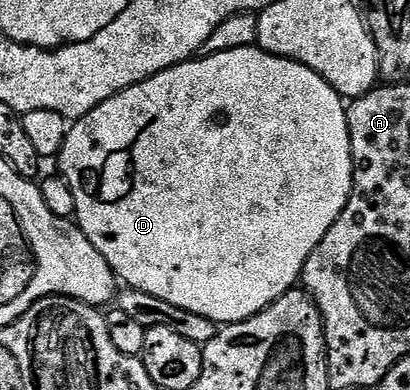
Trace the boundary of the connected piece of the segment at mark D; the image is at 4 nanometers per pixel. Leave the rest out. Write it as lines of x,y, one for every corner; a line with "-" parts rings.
258,45
245,49
229,49
225,53
189,59
186,63
173,65
169,69
165,69
161,73
157,73
153,77
149,77
113,97
109,97
109,101
97,105
97,109
85,113
80,119
71,123
69,133
65,137
65,145
59,150
57,156
58,163
58,174
66,179
69,189
73,189
73,198
77,201
74,222
83,230
85,237
89,237
93,249
97,249
97,253
101,253
101,257
105,257
105,261
115,272
116,280
132,291
149,293
149,297
161,297
161,301
169,301
169,305
177,305
177,309
189,309
189,313
201,313
201,317
209,317
209,321
220,325
240,323
257,313
261,313
268,305
277,302
283,294
292,290
300,282
303,266
309,261
313,249
317,249
317,245
321,245
325,233
329,233
329,229
333,229
337,217
341,217
341,213
351,196
353,181
355,180
355,166
353,165
351,138
349,137
349,125
347,124
347,103
343,96
335,92
329,85
329,81
325,81
317,73
313,73
313,69
309,69
292,59
277,57
273,53
262,51

